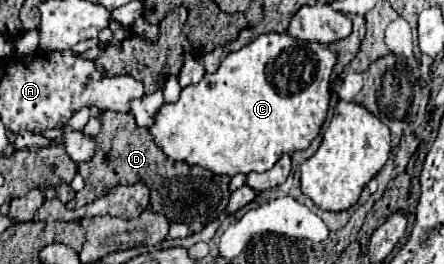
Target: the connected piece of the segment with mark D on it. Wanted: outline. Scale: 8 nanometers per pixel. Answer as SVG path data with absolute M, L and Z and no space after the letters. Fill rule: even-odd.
M99 113L101 131L95 137L95 155L91 161L79 163L77 169L85 179L85 187L77 191L77 197L66 204L68 209L75 209L95 201L105 195L115 185L131 185L143 181L151 189L151 207L155 213L165 215L171 223L185 223L191 231L201 231L209 221L217 219L229 201L229 177L215 175L201 167L189 167L185 163L175 163L161 153L155 145L149 129L135 125L131 113ZM205 173L209 175L205 179ZM181 177L181 179L179 179Z

